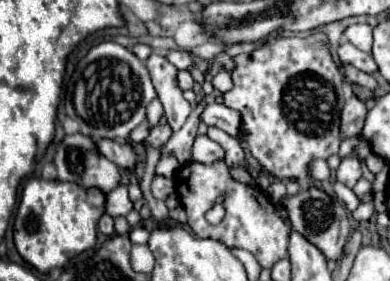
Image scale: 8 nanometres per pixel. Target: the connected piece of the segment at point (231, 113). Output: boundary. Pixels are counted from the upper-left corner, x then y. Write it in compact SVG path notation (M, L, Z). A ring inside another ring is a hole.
M210 104L206 106L204 114L202 114L202 122L206 122L208 126L216 126L220 130L224 130L226 134L244 140L244 132L242 132L242 114L238 110L232 110L224 104Z

